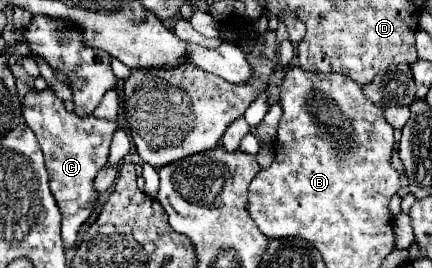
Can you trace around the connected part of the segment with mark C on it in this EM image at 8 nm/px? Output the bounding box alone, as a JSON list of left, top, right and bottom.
[24,90,118,248]

